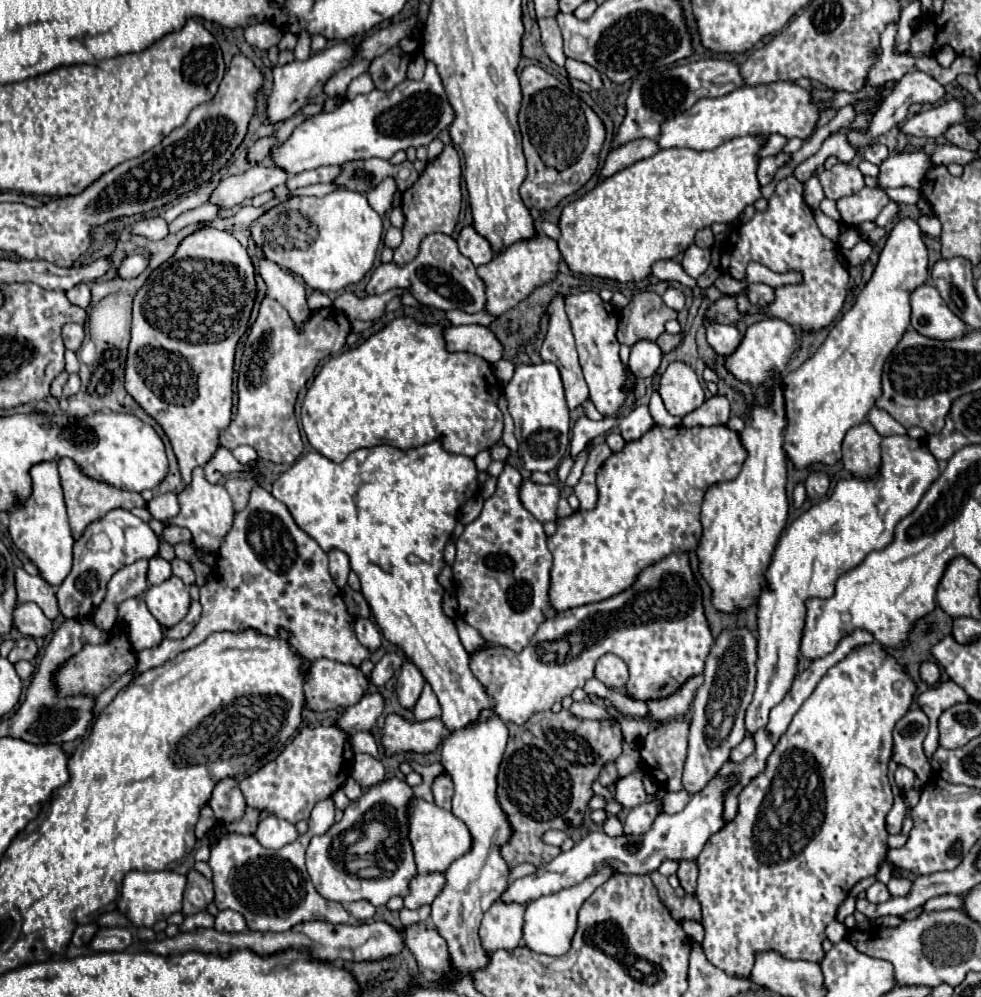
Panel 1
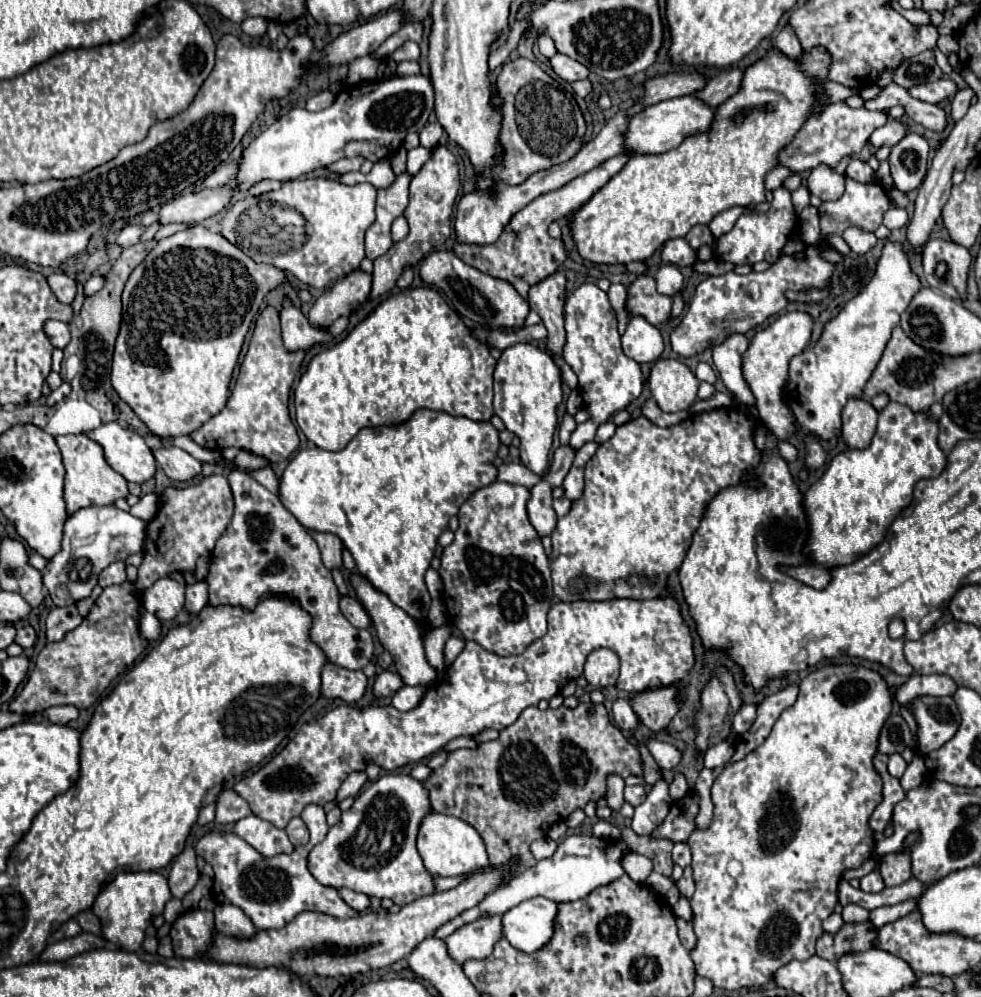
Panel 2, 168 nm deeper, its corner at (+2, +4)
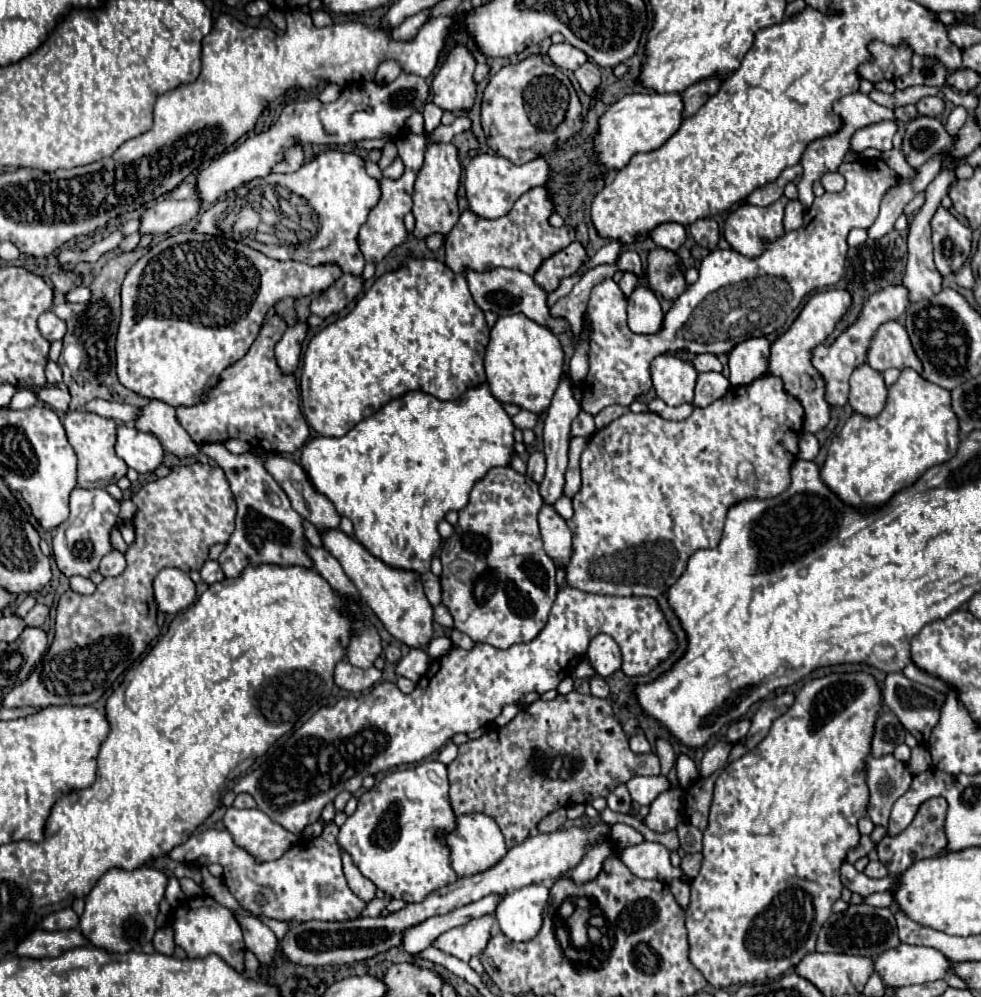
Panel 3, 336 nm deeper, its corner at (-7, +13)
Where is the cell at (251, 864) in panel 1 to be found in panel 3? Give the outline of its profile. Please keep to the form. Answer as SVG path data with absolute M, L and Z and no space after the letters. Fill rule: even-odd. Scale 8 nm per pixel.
M333 822L325 824L321 836L293 844L279 860L255 864L255 860L245 850L239 850L231 842L231 836L225 830L211 828L191 836L181 846L175 846L169 852L169 858L195 866L221 864L225 870L223 872L225 886L237 898L237 902L253 914L263 914L293 924L309 920L343 922L357 918L365 908L365 902L357 898L347 886L341 868L341 848L337 844L337 834L339 828ZM257 896L263 896L265 904L259 904Z

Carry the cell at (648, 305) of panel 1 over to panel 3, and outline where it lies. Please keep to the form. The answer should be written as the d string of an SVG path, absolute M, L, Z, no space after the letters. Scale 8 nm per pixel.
M655 248L649 254L649 266L647 266L647 282L651 290L655 290L659 296L667 300L675 300L685 288L685 276L679 270L683 260L667 250L667 248Z

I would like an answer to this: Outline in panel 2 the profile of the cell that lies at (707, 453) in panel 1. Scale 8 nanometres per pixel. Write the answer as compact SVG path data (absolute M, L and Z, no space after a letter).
M736 407L694 415L692 419L664 429L646 417L620 425L614 437L602 443L586 463L584 495L572 503L568 515L558 519L552 533L552 553L548 559L554 595L560 601L606 601L616 597L652 599L662 595L668 575L678 569L686 557L708 501L724 487L738 485L742 475L758 465L760 451L754 447L756 425L756 421Z

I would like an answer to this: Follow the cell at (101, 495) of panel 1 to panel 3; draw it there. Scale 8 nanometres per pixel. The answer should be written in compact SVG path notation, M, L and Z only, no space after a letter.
M73 410L63 418L63 426L67 430L69 444L73 446L79 464L77 464L77 486L81 488L93 488L97 484L117 480L125 476L127 464L117 458L115 454L115 442L117 442L117 422L113 418L103 418L99 414L91 412L79 412Z

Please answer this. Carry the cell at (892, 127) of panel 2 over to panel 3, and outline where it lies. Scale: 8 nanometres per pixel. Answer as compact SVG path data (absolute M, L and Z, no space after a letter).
M877 122L869 124L865 128L859 128L851 136L851 150L853 152L863 152L865 148L877 148L879 152L891 150L891 138L897 132L895 122Z

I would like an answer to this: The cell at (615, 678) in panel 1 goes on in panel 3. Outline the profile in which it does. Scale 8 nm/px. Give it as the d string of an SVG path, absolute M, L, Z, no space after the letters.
M597 634L591 638L587 658L601 678L607 678L621 668L621 650L617 642L607 634Z

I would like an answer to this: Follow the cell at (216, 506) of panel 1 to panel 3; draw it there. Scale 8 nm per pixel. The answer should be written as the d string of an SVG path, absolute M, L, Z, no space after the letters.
M149 400L147 406L139 408L135 428L153 434L165 450L173 452L179 458L193 456L199 452L199 444L193 442L191 436L177 422L175 408L161 400Z

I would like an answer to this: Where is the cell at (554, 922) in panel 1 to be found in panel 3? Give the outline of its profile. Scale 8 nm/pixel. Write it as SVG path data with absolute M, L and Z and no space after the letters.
M531 884L505 894L495 908L495 920L499 930L515 940L525 942L535 938L543 920L543 908L549 900L549 888L543 884Z

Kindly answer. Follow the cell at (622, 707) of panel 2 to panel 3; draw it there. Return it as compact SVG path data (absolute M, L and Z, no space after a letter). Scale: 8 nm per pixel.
M637 732L637 734L629 740L629 746L631 746L631 750L633 750L635 754L649 754L649 752L651 752L651 746L649 746L649 742L645 740L643 732Z

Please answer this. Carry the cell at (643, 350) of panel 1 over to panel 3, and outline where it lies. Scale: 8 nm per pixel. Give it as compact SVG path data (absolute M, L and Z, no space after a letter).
M645 276L629 296L629 328L637 334L655 334L663 322L663 312L657 294L647 286Z

